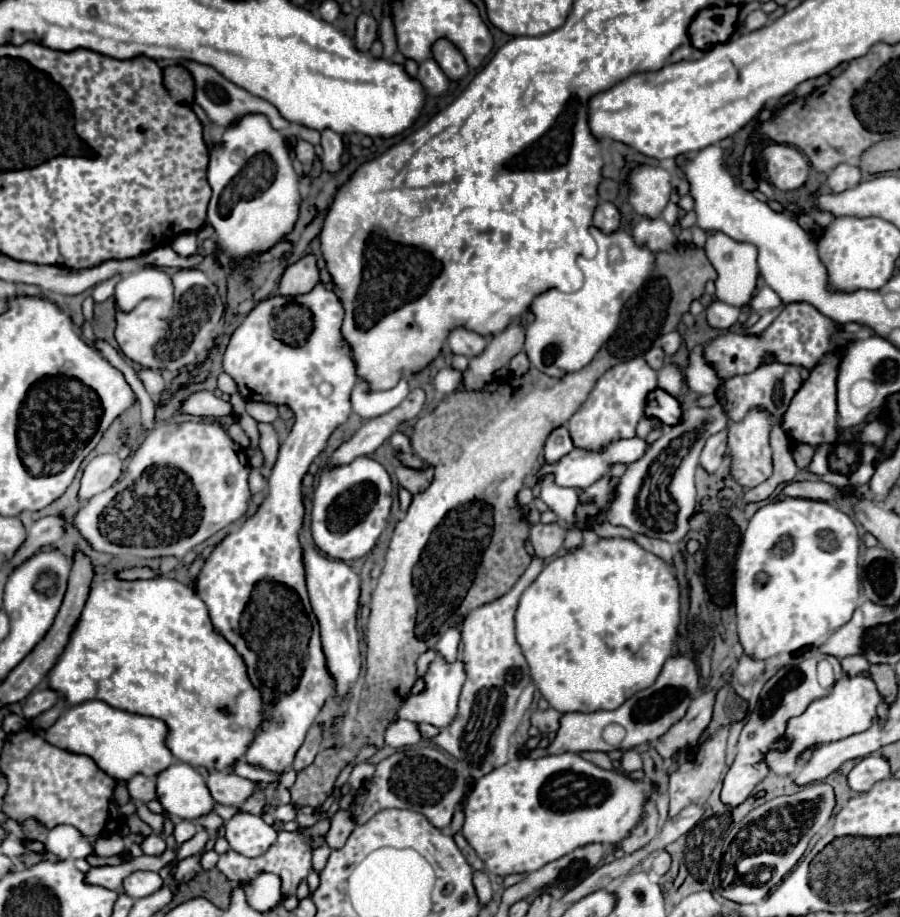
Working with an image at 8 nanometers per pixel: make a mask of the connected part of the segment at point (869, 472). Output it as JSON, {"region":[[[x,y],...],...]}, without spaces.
{"region":[[[859,466],[859,468],[853,468],[853,472],[849,474],[849,482],[851,484],[865,484],[865,482],[869,482],[869,478],[873,476],[873,470],[875,470],[875,466]]]}

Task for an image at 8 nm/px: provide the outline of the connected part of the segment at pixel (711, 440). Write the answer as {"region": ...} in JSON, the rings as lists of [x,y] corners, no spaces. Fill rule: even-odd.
{"region":[[[717,432],[717,434],[709,436],[707,442],[705,442],[705,448],[701,452],[701,458],[699,458],[699,466],[707,474],[713,474],[721,466],[723,458],[725,458],[725,452],[727,452],[727,434]]]}

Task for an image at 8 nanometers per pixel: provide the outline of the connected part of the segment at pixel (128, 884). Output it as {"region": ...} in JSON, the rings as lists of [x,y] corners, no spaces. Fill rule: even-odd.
{"region":[[[135,870],[135,872],[131,872],[131,874],[123,880],[121,888],[123,888],[131,898],[137,900],[137,898],[143,898],[143,896],[149,896],[149,894],[157,892],[157,890],[161,888],[161,884],[163,884],[163,880],[159,878],[157,872]]]}

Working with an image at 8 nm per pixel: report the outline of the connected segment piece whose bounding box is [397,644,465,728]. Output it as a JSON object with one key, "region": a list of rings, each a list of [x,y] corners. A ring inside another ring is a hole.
{"region":[[[459,644],[459,656],[455,662],[447,662],[443,656],[437,656],[429,664],[429,668],[423,676],[425,690],[419,694],[409,694],[409,698],[405,698],[405,702],[397,710],[399,718],[411,720],[411,722],[429,722],[437,728],[445,728],[453,722],[453,718],[457,714],[457,700],[459,700],[461,688],[465,684],[465,662],[461,658],[461,652],[463,652],[463,646]]]}

